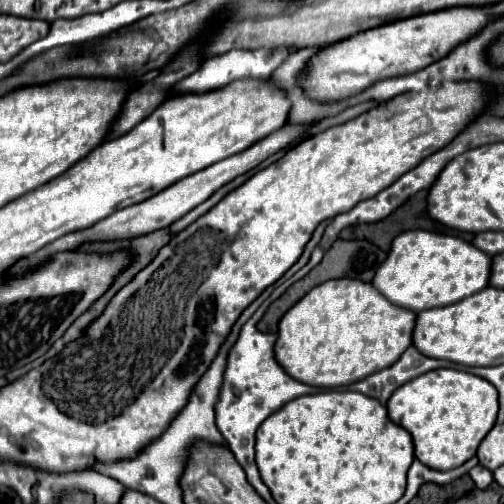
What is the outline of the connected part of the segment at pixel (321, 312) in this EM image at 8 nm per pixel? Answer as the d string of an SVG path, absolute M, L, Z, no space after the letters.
M340 278L312 288L278 322L276 362L298 382L318 388L348 386L390 366L412 344L416 314L394 306L372 284Z

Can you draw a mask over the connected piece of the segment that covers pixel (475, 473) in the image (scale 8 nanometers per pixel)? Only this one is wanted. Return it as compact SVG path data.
M474 466L472 470L470 470L470 478L474 480L474 484L478 486L478 488L488 488L490 486L490 482L492 482L492 472L488 470L488 468L484 468L484 466Z

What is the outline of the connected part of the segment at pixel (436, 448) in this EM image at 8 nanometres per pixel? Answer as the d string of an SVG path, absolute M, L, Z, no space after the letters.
M438 368L400 386L386 408L390 420L410 432L414 456L428 468L448 470L470 460L482 438L492 430L498 414L498 394L496 388L480 376Z

